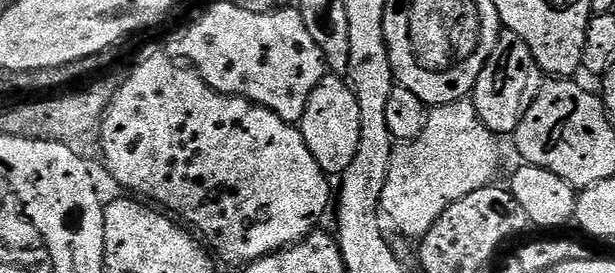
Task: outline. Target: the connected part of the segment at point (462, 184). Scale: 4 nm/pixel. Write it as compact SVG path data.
M471 100L455 101L449 105L437 105L428 114L428 122L418 139L397 144L392 150L390 175L386 175L386 187L382 191L380 208L383 216L392 220L397 234L408 239L423 239L438 223L442 211L458 199L466 199L470 191L485 189L497 180L496 168L500 165L500 145L497 134L488 130Z

